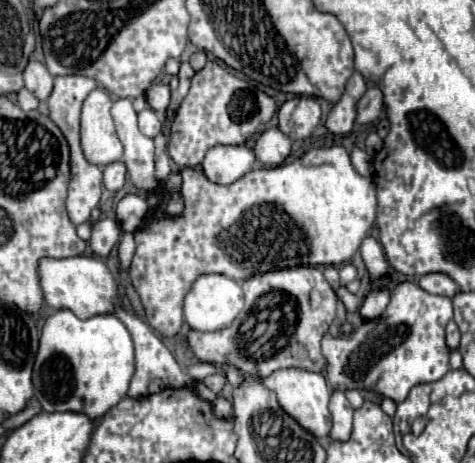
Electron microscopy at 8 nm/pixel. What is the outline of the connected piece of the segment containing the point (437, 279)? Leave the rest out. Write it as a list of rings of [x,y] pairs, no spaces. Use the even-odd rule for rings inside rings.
[[[438,272],[422,276],[422,278],[420,278],[420,288],[426,290],[428,294],[448,296],[448,298],[456,296],[456,292],[458,292],[458,286],[456,286],[446,274],[438,274]]]

